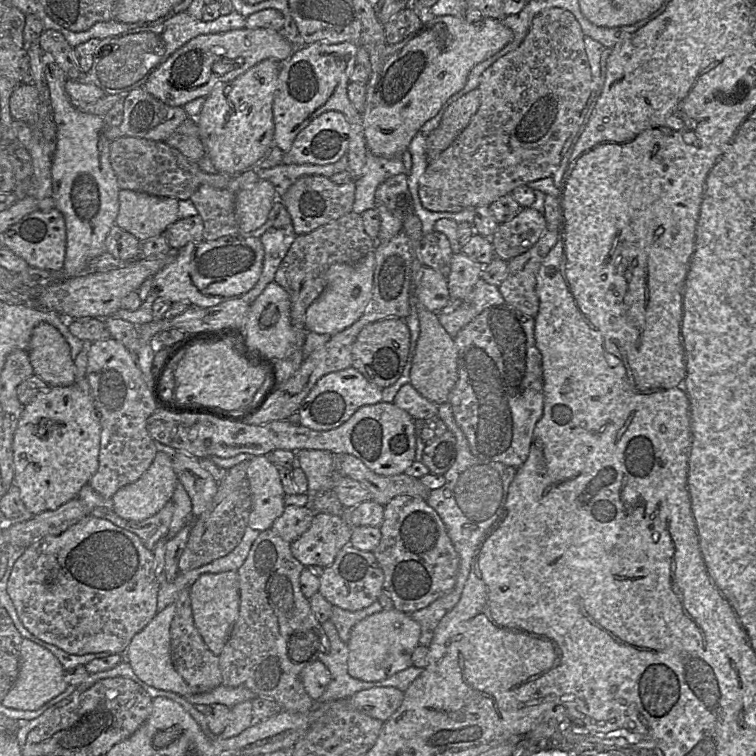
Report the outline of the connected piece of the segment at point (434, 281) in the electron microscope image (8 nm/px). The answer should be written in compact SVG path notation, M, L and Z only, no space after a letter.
M424 267L421 281L416 287L416 297L427 310L439 313L450 300L447 277Z

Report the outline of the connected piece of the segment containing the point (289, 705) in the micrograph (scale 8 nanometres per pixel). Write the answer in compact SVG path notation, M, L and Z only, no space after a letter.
M271 528L260 532L252 544L244 564L237 570L239 576L240 607L238 618L229 639L218 655L222 676L221 685L226 687L245 687L256 696L269 698L277 702L284 711L308 713L316 705L306 693L301 682L301 671L317 661L315 652L308 661L294 663L288 656L288 641L300 631L313 631L316 635L314 646L317 652L327 653L330 644L322 625L316 619L309 600L304 596L300 586L300 575L305 566L291 552L291 543L282 539Z

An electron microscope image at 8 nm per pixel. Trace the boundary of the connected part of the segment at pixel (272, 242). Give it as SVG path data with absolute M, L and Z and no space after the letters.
M292 224L266 230L260 237L264 248L264 259L259 280L252 289L239 298L251 305L266 286L274 281L276 271L296 237Z

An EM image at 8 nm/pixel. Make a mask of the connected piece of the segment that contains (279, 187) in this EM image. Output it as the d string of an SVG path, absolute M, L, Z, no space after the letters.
M346 154L337 162L327 165L315 164L283 164L282 162L268 172L257 172L262 180L271 182L277 193L277 197L285 194L287 189L300 177L306 175L322 175L330 178L332 175L347 170Z

